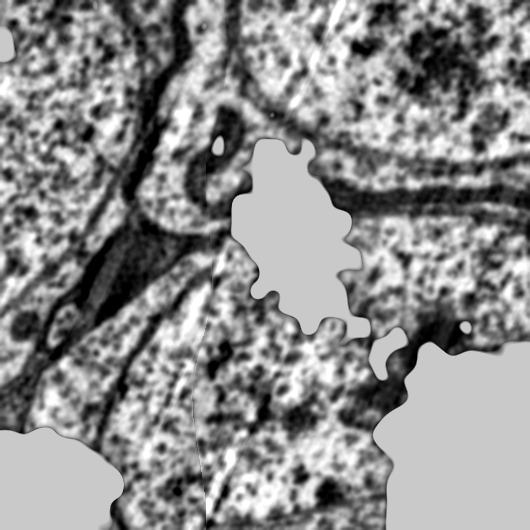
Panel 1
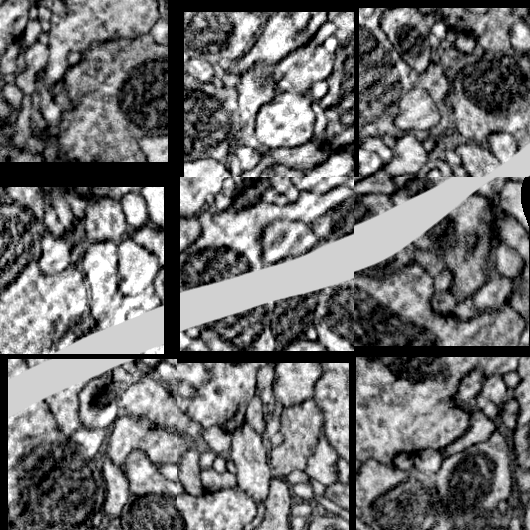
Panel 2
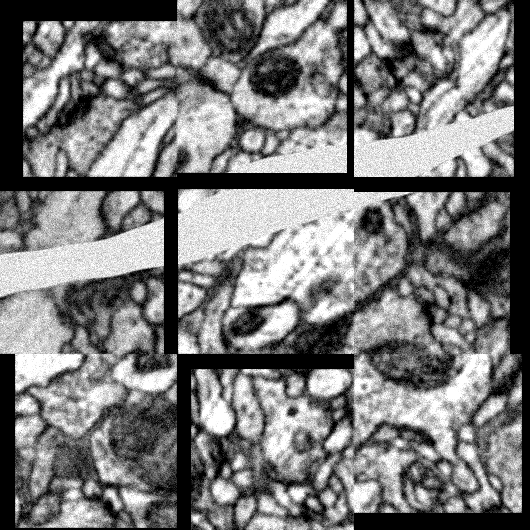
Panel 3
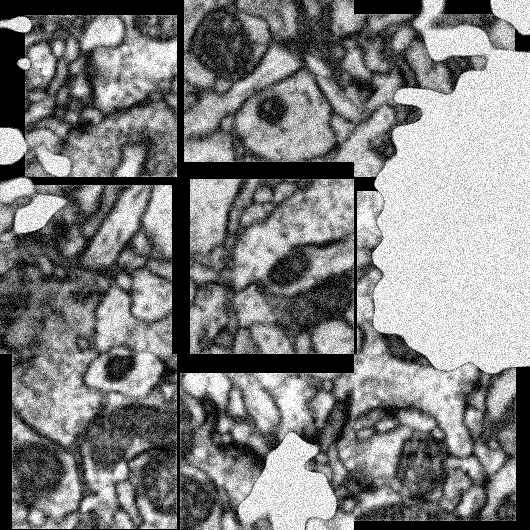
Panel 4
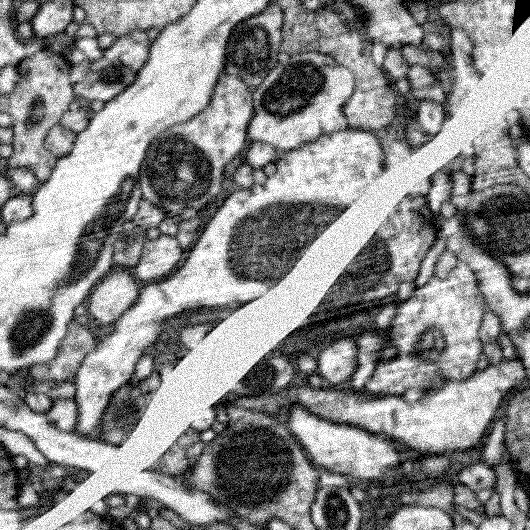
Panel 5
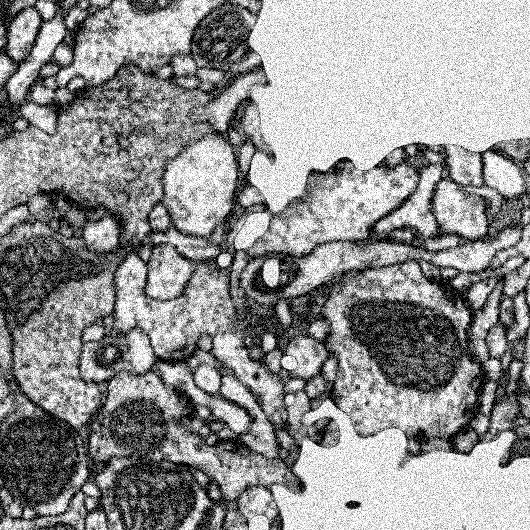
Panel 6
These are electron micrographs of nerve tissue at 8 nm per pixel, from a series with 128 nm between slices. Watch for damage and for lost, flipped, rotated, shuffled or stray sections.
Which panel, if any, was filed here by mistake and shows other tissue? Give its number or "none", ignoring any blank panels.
1

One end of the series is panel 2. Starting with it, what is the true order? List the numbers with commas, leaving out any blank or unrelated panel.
2, 6, 4, 3, 5

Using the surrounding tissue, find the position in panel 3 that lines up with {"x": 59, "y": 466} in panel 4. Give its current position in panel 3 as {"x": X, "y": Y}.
{"x": 76, "y": 451}

